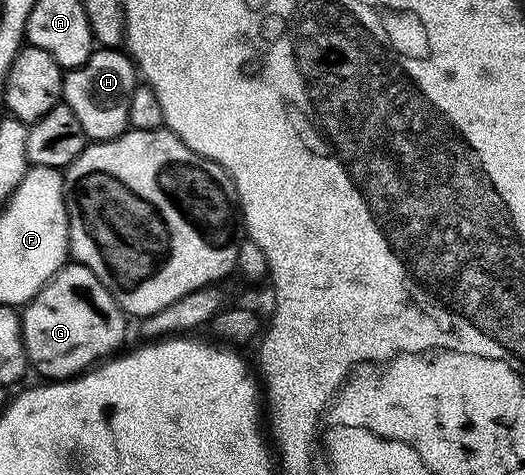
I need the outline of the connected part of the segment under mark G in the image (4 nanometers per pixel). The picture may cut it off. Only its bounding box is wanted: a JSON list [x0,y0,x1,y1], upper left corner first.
[20,263,129,381]

